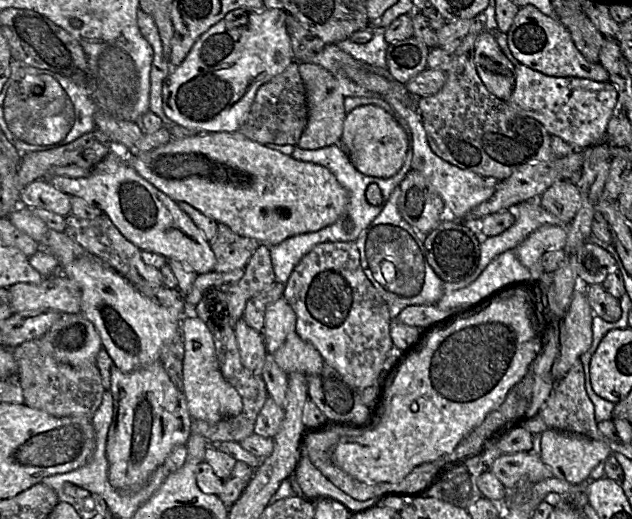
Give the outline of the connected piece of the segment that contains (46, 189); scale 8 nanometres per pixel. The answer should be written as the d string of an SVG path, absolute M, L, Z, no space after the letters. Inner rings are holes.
M46 179L29 183L20 193L21 205L42 208L63 217L71 213L71 196L56 189Z

